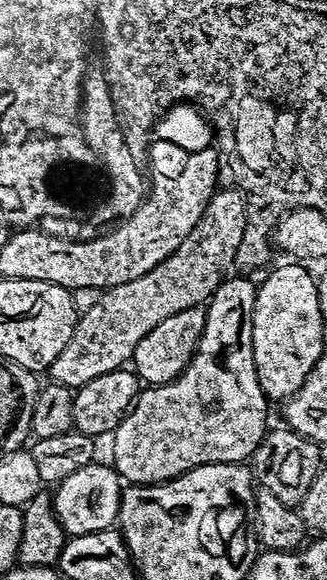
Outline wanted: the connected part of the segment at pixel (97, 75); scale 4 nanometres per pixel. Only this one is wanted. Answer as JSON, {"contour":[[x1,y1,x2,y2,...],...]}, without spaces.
{"contour":[[89,67,82,80,82,100,79,103,79,131,80,136,85,140,90,148,92,148,95,157,99,163,103,164,104,170,108,176,108,194,104,200,93,210,92,222,96,226,109,225,112,217,114,220,127,218,135,212,140,206,146,195,146,183,142,178,142,174,138,168,139,161,131,154,131,149,128,148,127,142,123,138,123,132,118,122,117,106,111,98,110,86,107,84,105,71,101,68]]}

